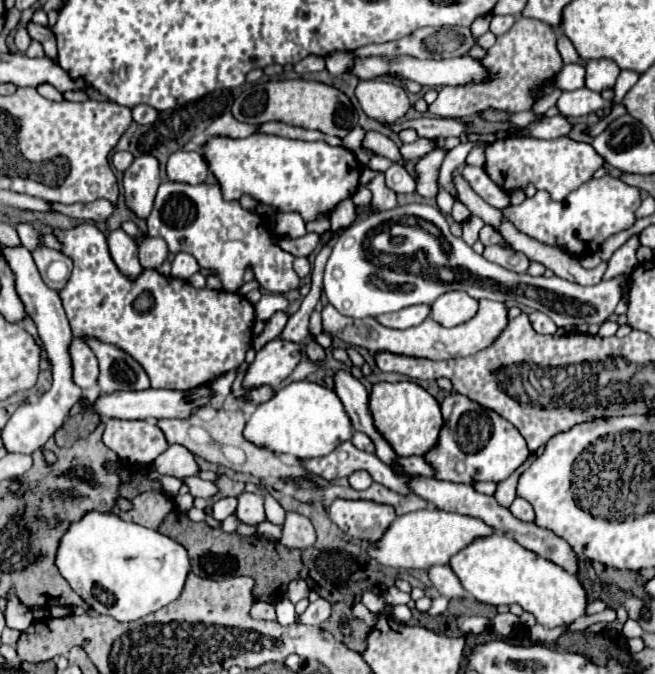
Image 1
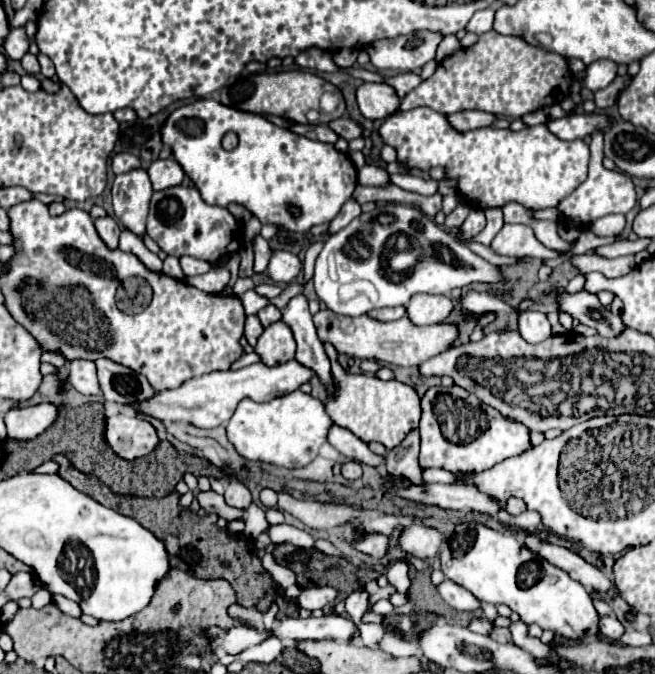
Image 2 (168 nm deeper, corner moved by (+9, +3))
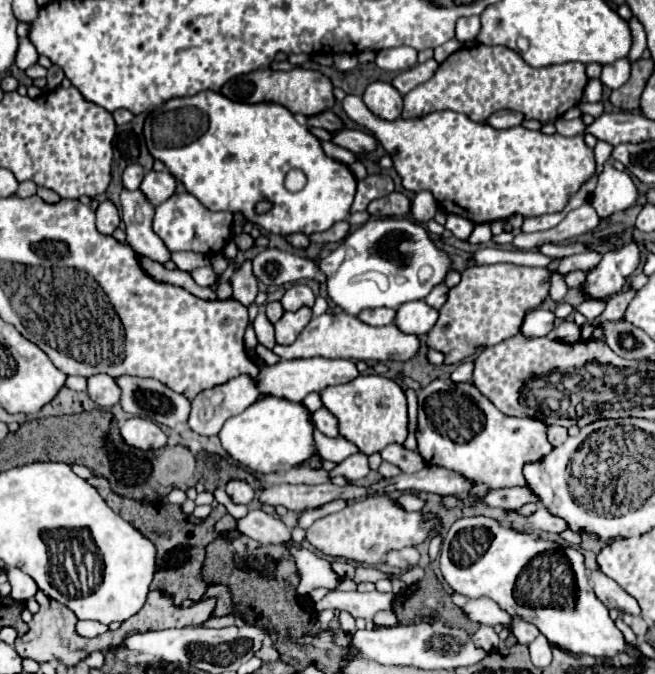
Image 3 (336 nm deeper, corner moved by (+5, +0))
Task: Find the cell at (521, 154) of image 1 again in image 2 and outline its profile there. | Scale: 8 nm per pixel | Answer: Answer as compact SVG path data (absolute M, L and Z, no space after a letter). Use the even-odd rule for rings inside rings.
M431 107L395 111L381 123L379 135L385 145L395 147L397 163L419 171L443 167L445 177L457 181L457 193L481 209L503 207L509 201L521 203L527 211L557 207L585 181L589 167L589 145L583 139L563 141L547 125L523 131L485 127L461 133L451 127L445 113Z

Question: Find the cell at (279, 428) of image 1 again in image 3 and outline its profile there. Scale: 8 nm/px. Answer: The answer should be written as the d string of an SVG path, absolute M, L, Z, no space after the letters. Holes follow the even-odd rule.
M263 398L251 404L241 414L231 416L223 424L219 438L233 460L237 460L253 472L267 474L277 472L285 466L295 468L307 462L311 456L319 456L313 430L315 424L311 412L303 404L293 404L283 398Z

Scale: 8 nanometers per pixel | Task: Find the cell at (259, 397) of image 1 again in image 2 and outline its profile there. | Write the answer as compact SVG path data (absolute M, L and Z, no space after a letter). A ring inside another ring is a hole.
M289 359L287 363L281 363L277 367L269 367L265 363L255 363L243 369L227 369L227 371L215 371L201 377L193 377L185 381L179 389L161 391L153 401L145 401L141 405L141 413L153 415L161 421L185 421L195 427L213 429L219 425L225 425L229 417L233 415L233 409L241 399L253 399L253 401L271 401L283 395L289 395L297 391L303 383L307 383L313 377L313 369L305 367L297 359Z

